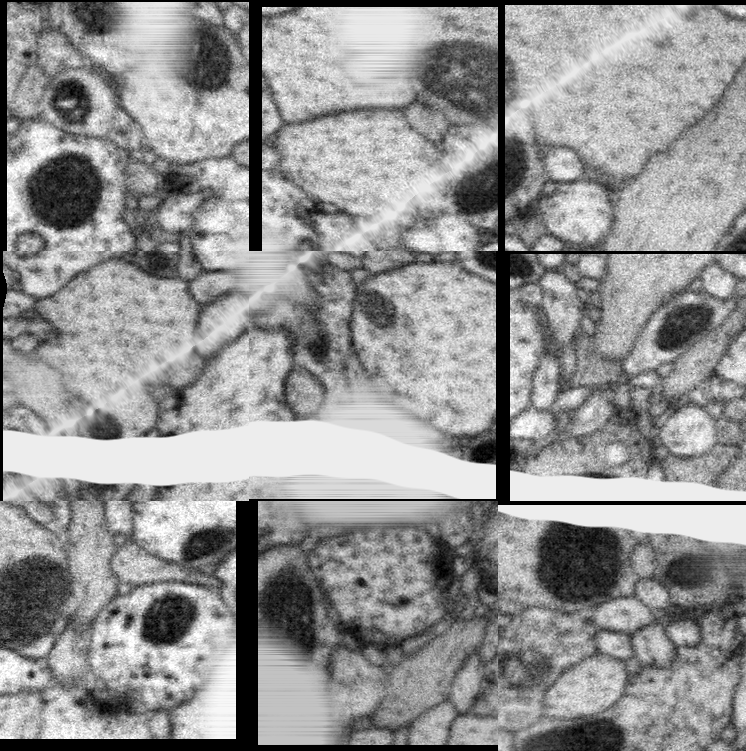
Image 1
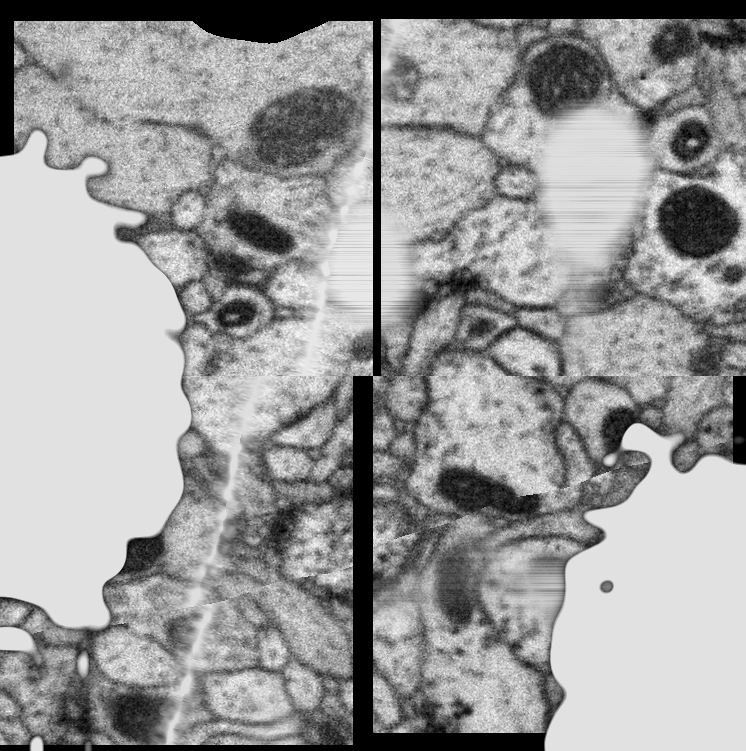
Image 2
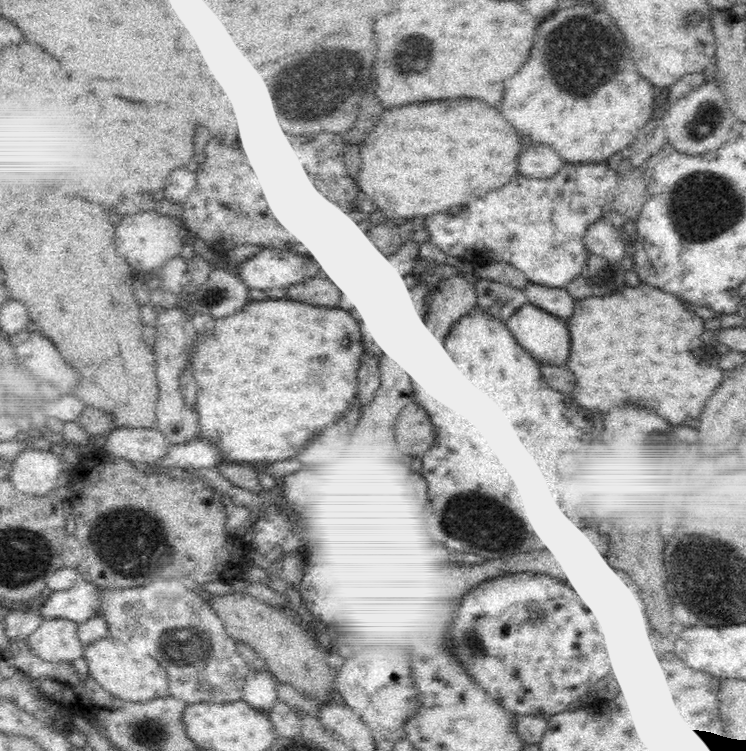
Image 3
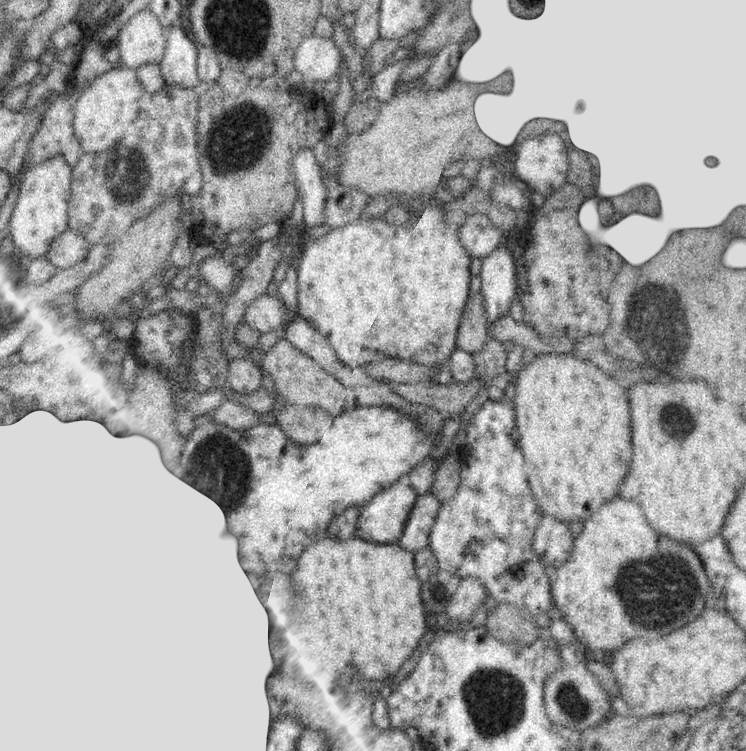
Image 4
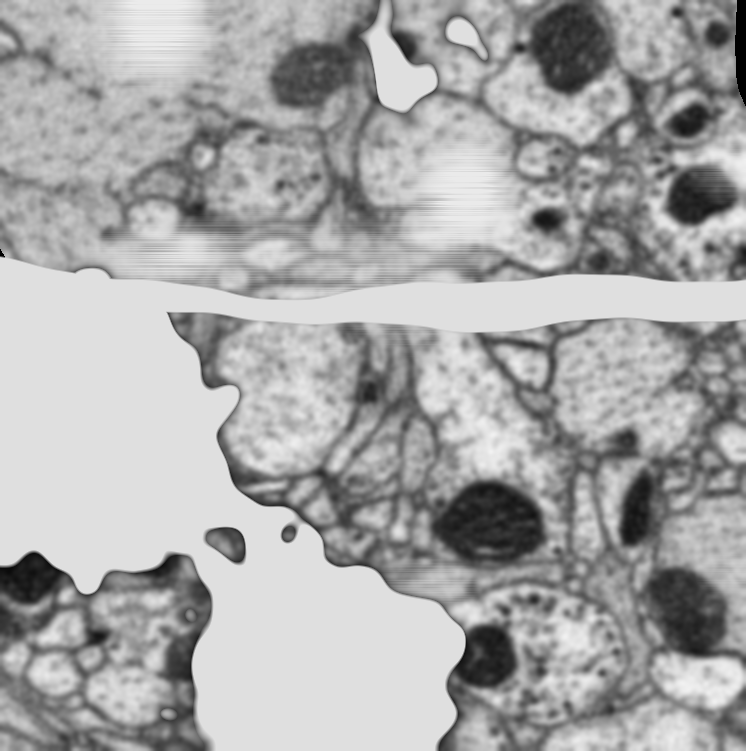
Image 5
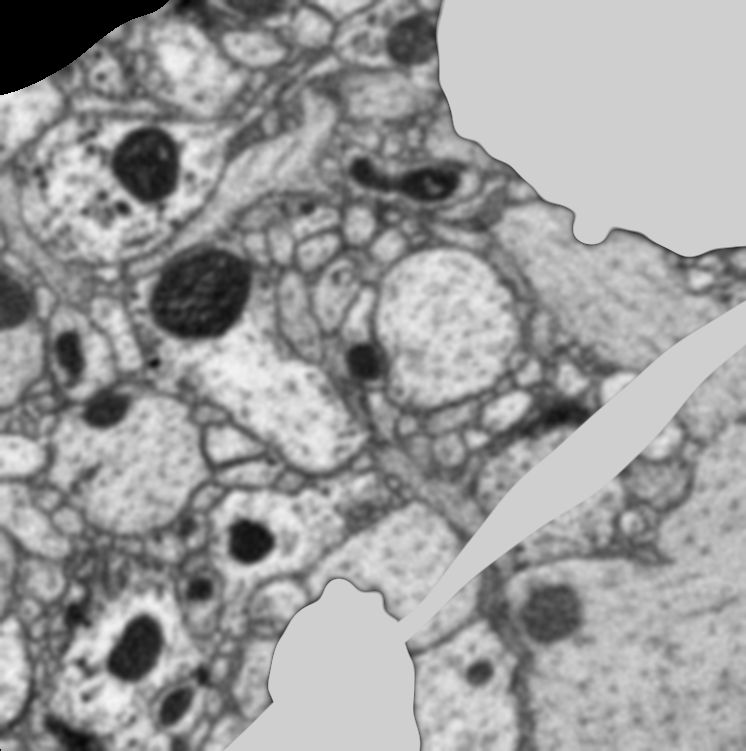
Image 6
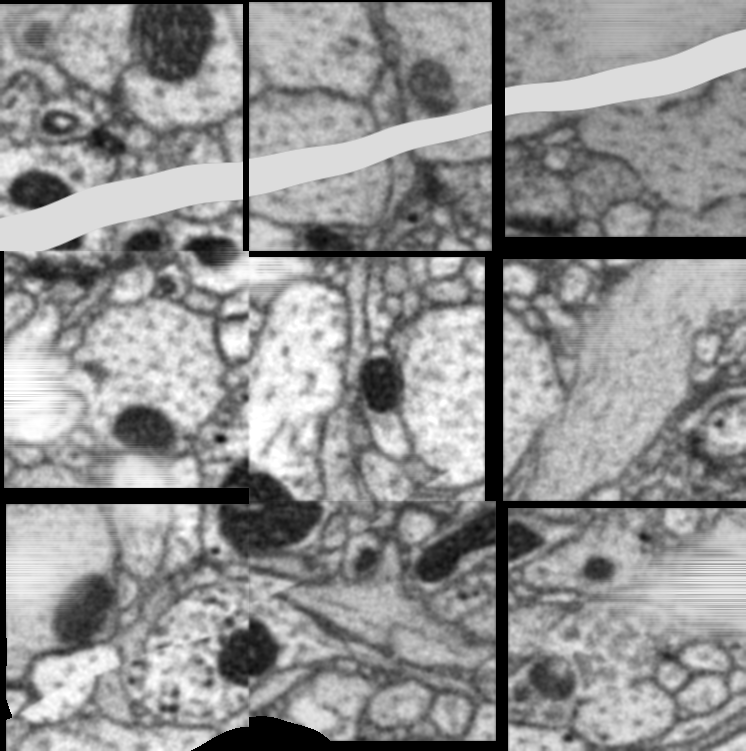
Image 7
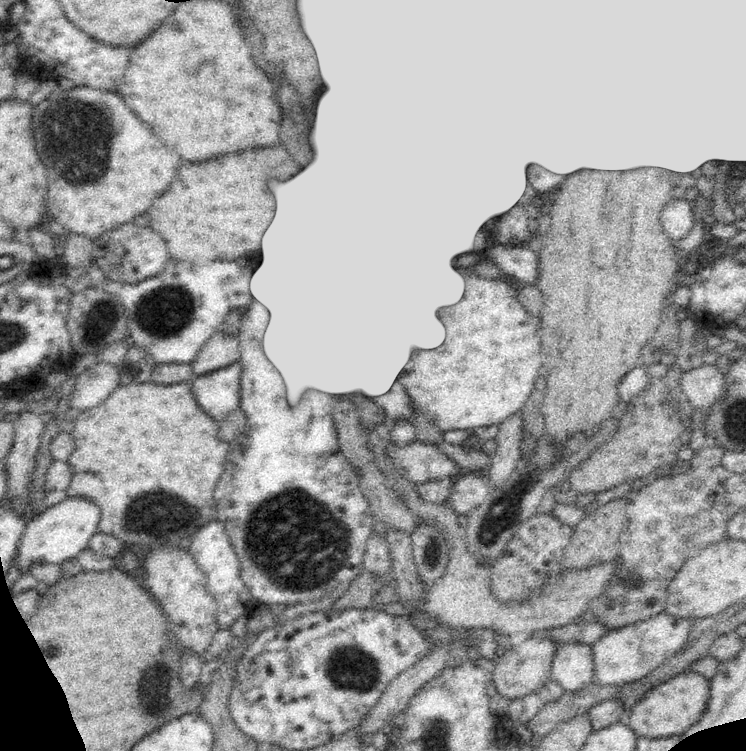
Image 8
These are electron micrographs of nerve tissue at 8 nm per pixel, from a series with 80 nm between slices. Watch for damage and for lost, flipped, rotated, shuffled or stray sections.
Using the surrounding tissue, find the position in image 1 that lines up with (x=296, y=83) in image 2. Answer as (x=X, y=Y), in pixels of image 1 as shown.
(x=472, y=37)

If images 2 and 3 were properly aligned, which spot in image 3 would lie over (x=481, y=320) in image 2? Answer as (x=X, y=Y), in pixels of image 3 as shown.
(x=500, y=295)

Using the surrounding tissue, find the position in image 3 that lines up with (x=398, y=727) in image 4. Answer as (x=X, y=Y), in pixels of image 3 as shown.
(x=738, y=302)

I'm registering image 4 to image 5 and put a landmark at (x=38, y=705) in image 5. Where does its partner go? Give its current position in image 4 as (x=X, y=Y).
(x=110, y=14)

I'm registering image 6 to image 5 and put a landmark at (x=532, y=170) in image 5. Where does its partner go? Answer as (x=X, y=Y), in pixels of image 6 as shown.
(x=288, y=587)

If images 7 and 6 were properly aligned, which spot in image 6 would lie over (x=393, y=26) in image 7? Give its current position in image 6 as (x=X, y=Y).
(x=529, y=674)

